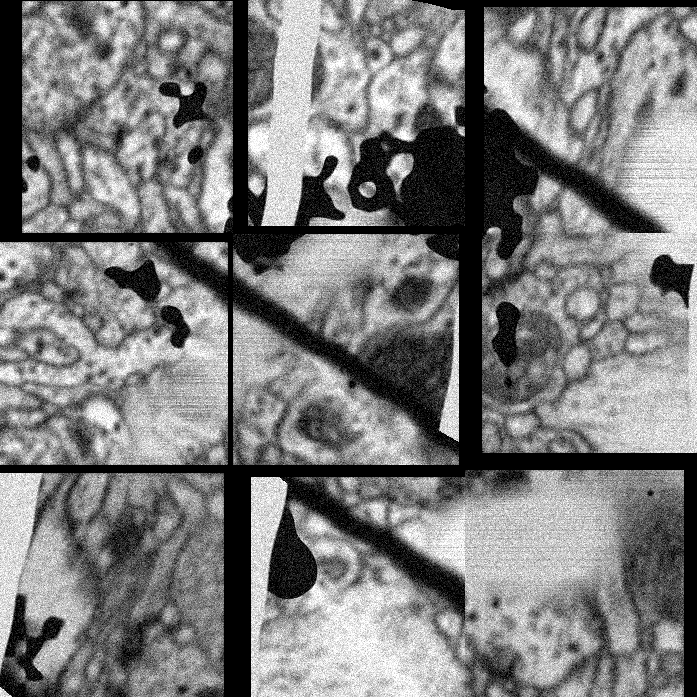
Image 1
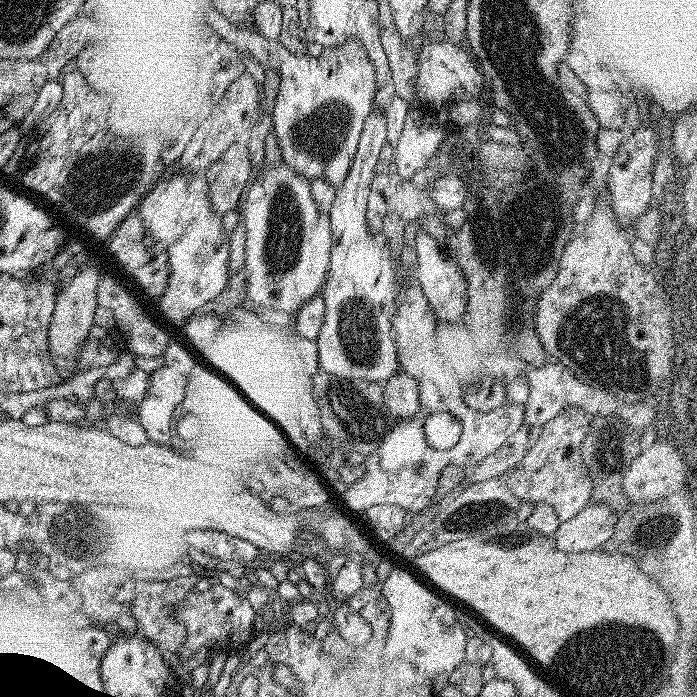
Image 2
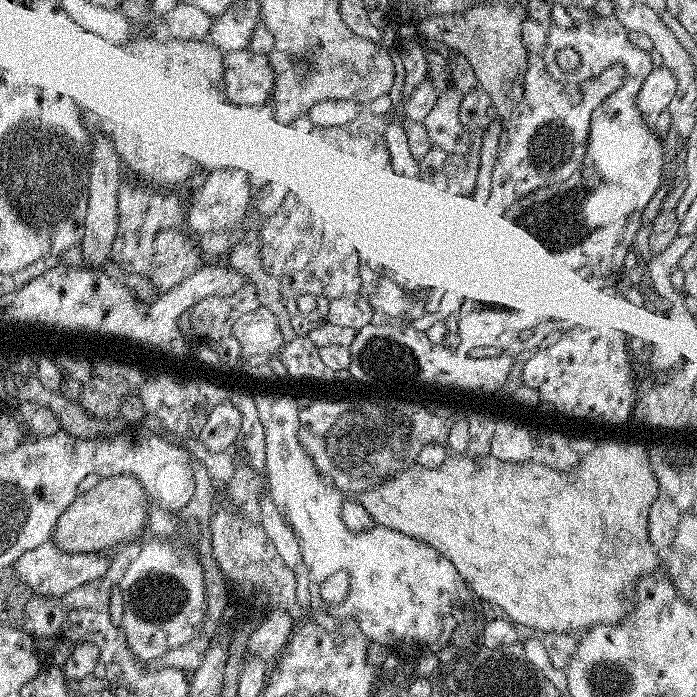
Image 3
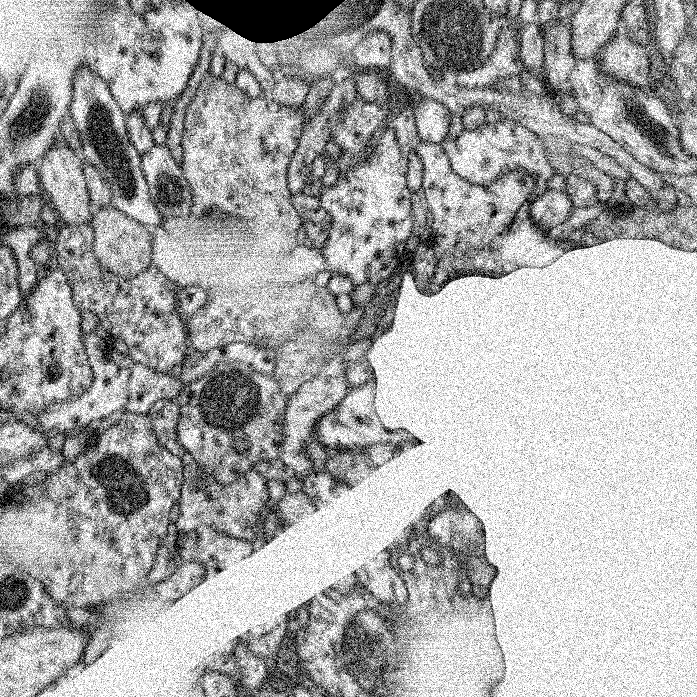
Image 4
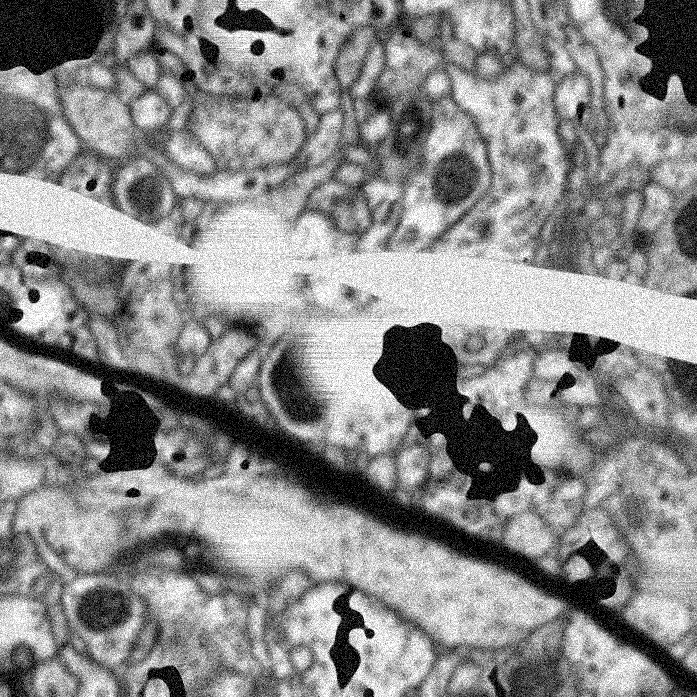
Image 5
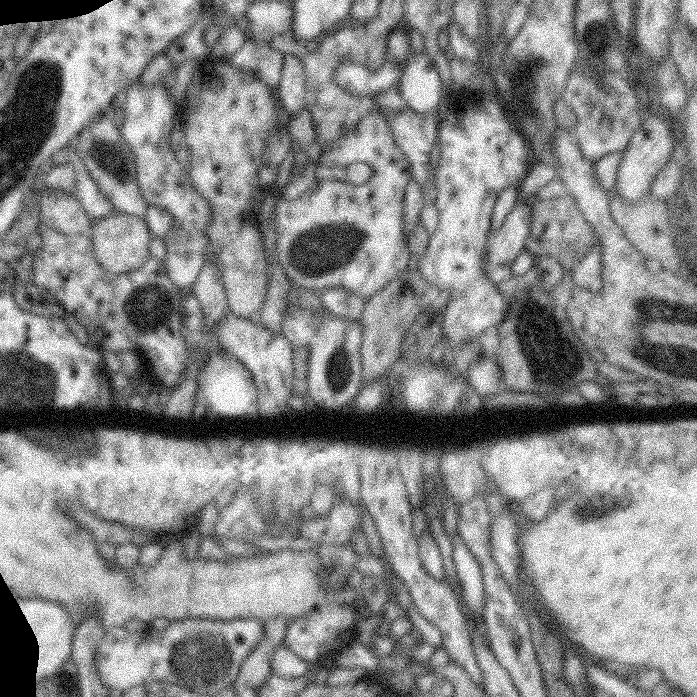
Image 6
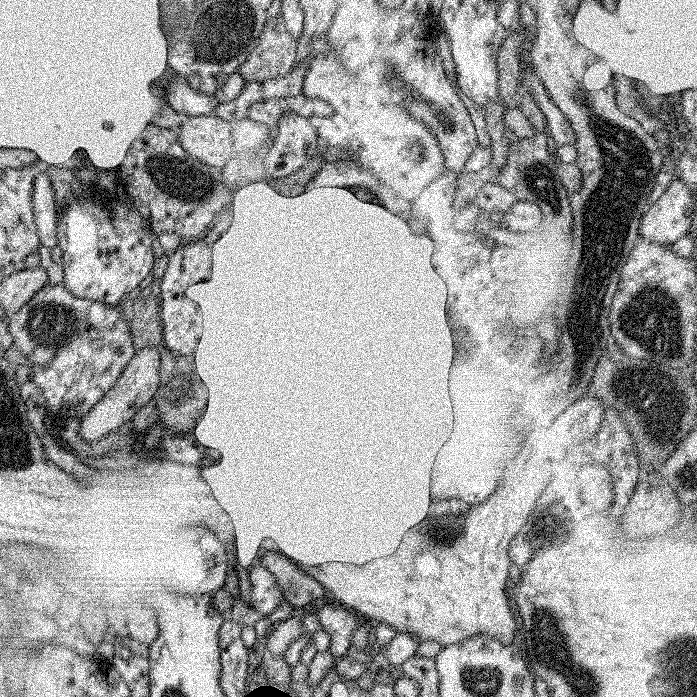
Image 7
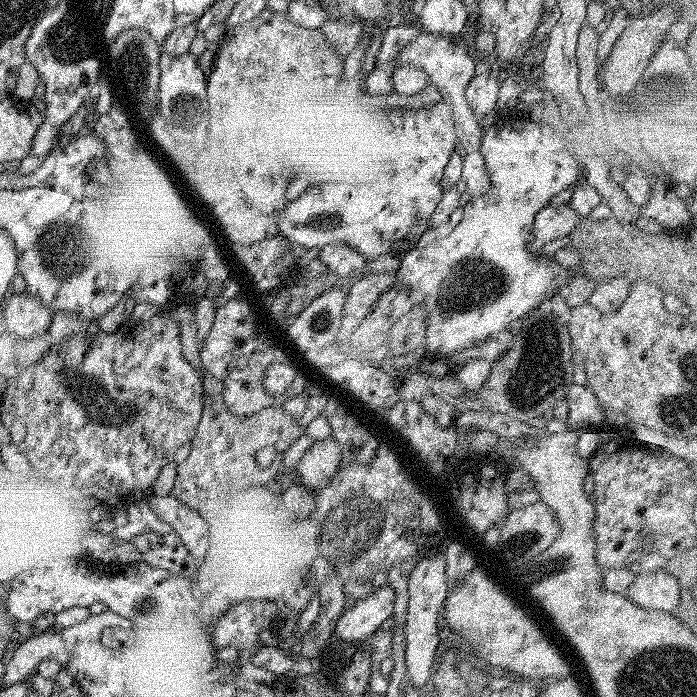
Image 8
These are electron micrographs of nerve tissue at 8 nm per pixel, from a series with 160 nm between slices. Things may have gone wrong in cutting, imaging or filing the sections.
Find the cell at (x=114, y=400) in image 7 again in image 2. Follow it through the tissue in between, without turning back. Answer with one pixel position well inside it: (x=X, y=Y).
(x=71, y=321)

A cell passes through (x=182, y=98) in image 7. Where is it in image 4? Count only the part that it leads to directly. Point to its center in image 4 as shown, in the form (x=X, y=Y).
(x=100, y=121)

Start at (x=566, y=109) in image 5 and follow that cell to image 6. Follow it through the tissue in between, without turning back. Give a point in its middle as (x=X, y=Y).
(x=510, y=239)

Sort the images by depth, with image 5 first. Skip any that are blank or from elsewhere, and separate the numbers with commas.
5, 3, 1, 4, 8, 6, 2, 7

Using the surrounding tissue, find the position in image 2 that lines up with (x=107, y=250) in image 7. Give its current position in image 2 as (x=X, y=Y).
(x=10, y=221)

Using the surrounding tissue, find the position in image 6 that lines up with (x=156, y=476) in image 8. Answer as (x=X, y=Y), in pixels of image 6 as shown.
(x=199, y=517)

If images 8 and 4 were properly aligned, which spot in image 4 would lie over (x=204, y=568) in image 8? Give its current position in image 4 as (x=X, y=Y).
(x=247, y=671)

